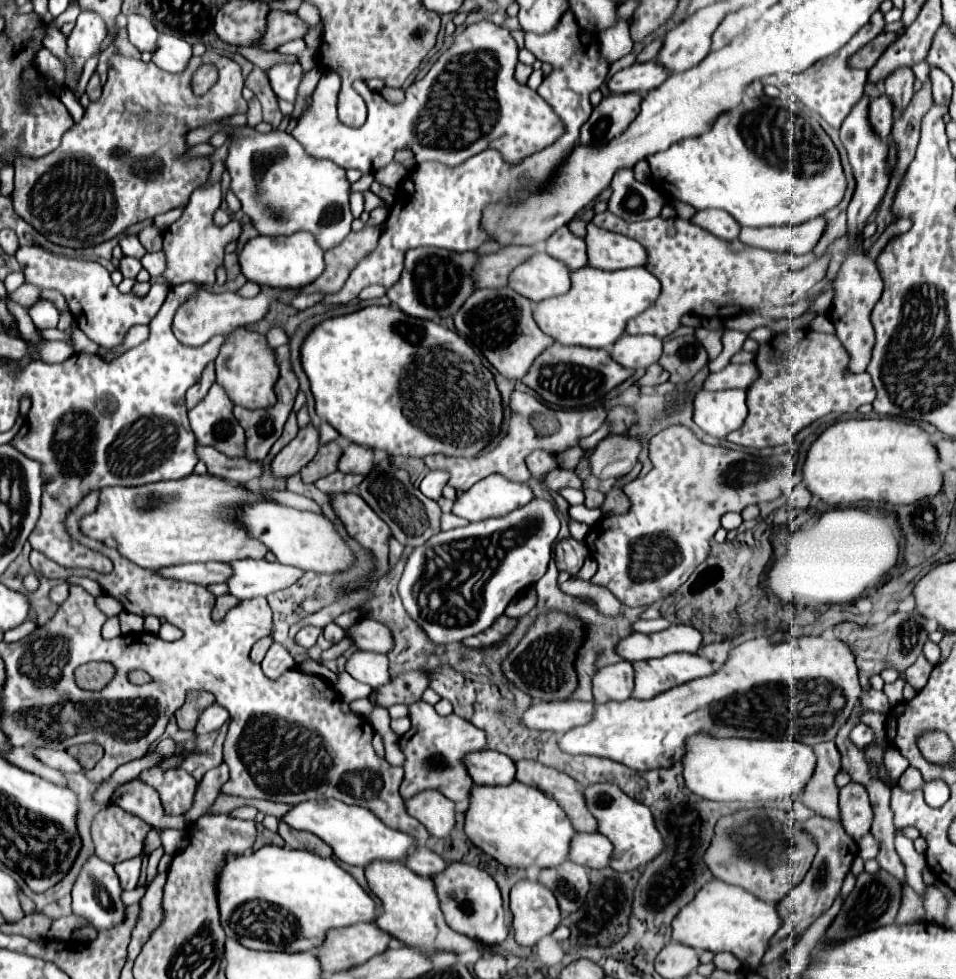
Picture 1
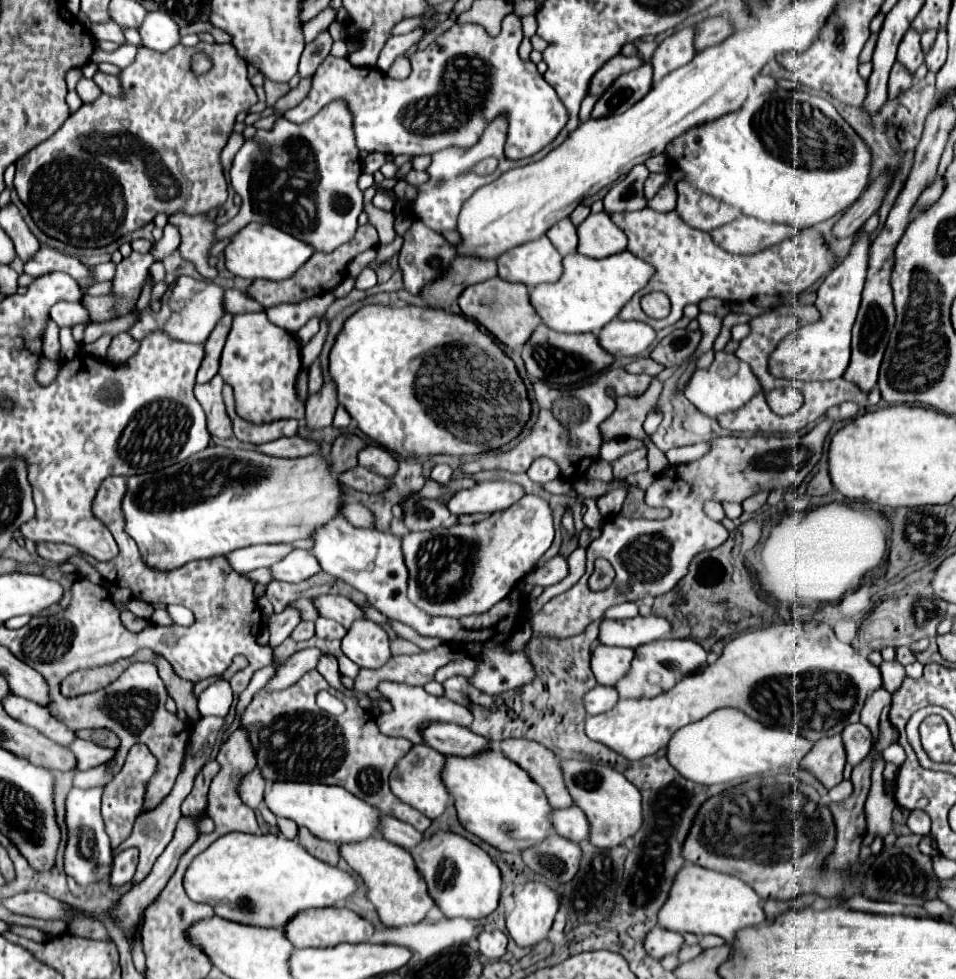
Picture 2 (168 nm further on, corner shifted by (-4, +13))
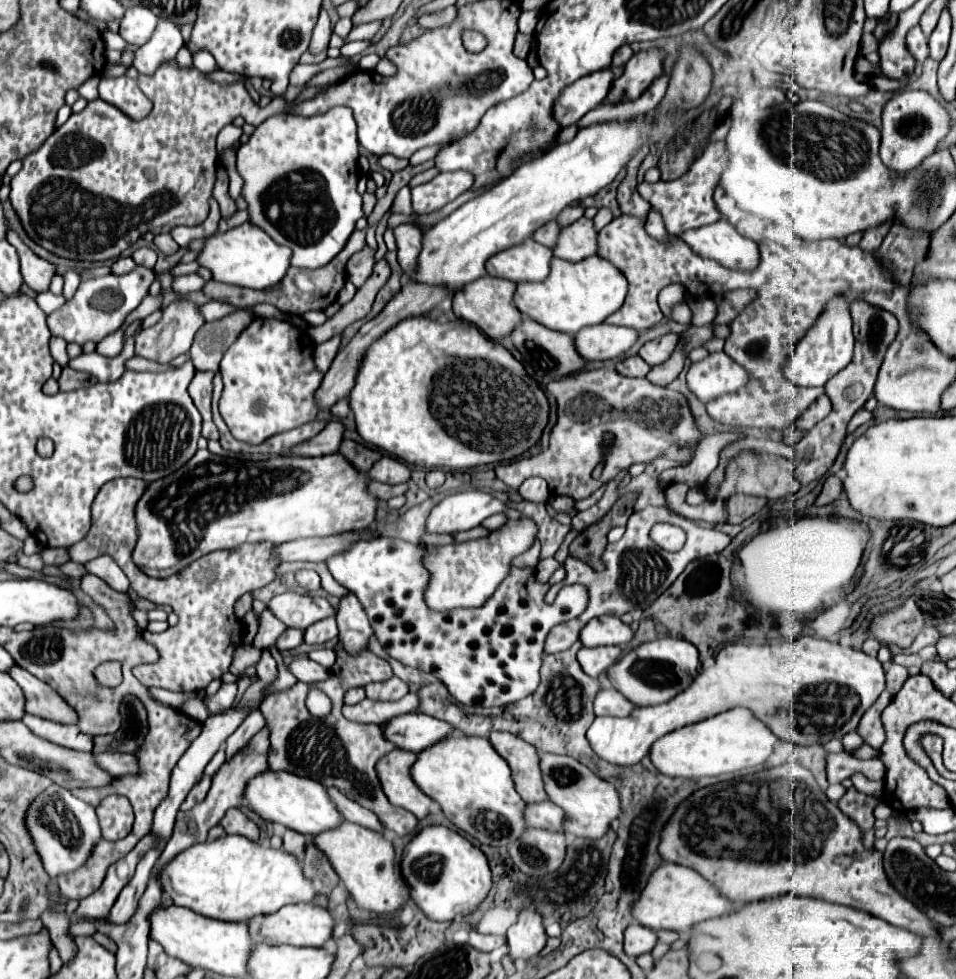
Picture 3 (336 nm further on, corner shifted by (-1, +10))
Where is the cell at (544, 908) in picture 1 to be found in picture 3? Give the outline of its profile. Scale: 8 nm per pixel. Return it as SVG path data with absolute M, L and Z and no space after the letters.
M522 909L518 923L508 929L508 947L510 947L510 959L524 959L538 955L546 945L546 931L542 927L542 917L532 909Z

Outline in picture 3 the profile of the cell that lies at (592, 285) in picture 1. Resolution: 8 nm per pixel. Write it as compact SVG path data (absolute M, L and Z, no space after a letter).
M554 257L550 263L548 279L540 283L518 283L514 293L514 305L522 315L550 327L552 331L562 331L576 335L586 325L598 325L608 315L618 311L626 299L628 283L624 275L606 259L590 257L578 263L570 263Z

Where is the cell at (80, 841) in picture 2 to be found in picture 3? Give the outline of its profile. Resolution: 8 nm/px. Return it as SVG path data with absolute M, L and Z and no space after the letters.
M50 785L42 795L38 795L38 799L34 799L34 803L30 803L24 823L30 829L30 837L34 837L34 847L38 857L42 857L44 871L52 879L60 873L70 873L82 867L102 835L96 809L60 785Z

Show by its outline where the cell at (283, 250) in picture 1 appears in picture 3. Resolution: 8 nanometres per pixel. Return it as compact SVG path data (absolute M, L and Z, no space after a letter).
M246 221L234 229L224 233L214 233L206 239L202 251L196 257L200 267L212 271L212 279L226 285L250 287L250 289L266 289L282 281L290 267L290 249L274 243L258 225Z

